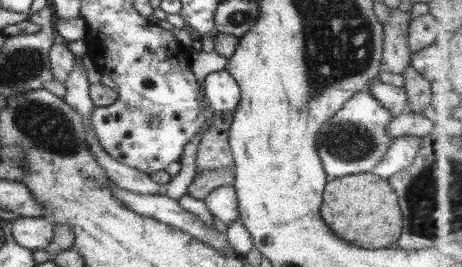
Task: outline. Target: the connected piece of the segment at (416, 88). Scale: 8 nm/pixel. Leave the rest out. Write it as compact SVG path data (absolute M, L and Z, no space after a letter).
M411 63L408 64L407 69L404 69L403 79L410 112L424 115L424 108L430 106L436 86L425 79Z

